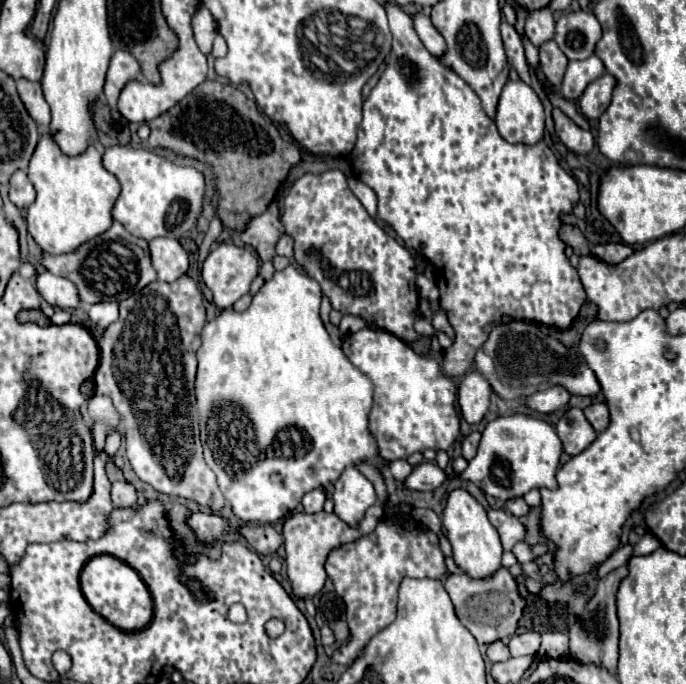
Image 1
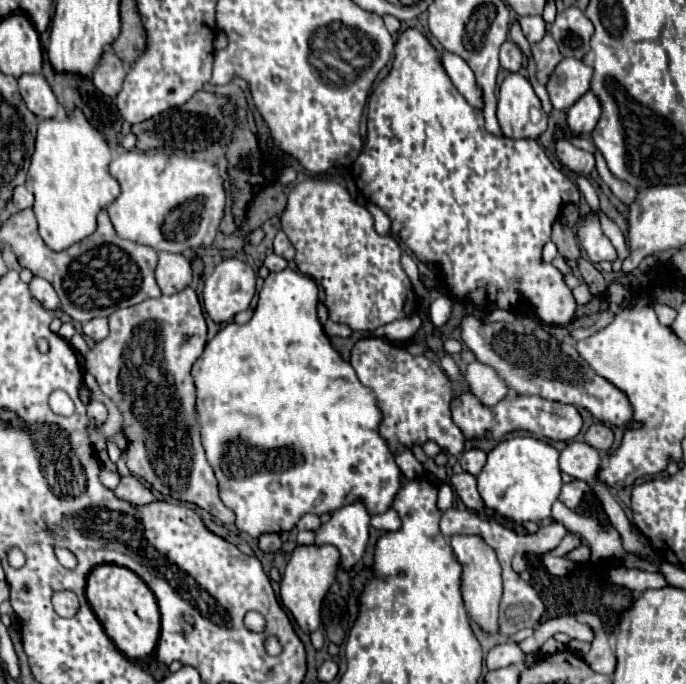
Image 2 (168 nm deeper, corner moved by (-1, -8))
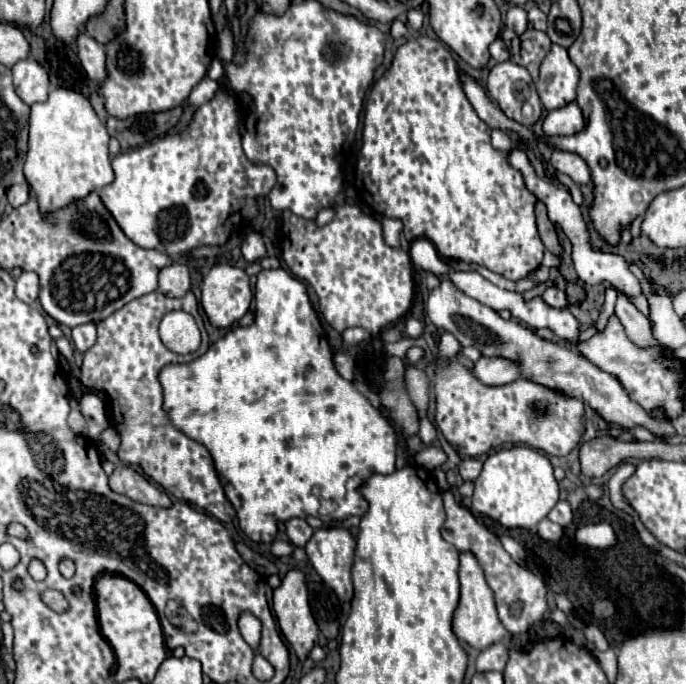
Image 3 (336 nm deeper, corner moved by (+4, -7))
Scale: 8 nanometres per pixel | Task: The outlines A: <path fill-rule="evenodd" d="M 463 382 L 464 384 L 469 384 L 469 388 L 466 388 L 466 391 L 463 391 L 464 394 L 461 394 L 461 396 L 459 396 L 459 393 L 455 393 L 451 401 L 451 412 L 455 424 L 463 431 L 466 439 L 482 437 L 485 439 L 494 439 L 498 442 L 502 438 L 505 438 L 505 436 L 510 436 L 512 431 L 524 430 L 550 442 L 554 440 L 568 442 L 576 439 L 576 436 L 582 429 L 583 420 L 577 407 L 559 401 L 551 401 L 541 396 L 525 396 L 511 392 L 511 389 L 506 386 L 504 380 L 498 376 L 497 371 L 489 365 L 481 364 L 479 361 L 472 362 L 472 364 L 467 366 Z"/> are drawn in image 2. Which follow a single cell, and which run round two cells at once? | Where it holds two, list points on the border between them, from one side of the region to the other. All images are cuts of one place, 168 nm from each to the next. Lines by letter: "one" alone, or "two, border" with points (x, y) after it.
A: two, border (466, 391), (472, 393), (485, 406), (496, 404), (510, 391)

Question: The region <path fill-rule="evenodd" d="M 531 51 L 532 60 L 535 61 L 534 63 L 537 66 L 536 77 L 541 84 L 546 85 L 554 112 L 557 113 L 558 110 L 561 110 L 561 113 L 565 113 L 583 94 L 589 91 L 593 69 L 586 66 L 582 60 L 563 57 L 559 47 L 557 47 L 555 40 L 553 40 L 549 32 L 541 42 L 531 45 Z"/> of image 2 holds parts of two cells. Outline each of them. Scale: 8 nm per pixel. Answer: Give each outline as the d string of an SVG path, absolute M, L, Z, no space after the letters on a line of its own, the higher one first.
M549 32L541 42L531 45L531 51L532 60L535 61L534 63L537 66L536 77L541 84L546 85L557 64L563 60L561 51Z
M563 57L546 84L553 110L565 113L590 89L593 69L582 60Z

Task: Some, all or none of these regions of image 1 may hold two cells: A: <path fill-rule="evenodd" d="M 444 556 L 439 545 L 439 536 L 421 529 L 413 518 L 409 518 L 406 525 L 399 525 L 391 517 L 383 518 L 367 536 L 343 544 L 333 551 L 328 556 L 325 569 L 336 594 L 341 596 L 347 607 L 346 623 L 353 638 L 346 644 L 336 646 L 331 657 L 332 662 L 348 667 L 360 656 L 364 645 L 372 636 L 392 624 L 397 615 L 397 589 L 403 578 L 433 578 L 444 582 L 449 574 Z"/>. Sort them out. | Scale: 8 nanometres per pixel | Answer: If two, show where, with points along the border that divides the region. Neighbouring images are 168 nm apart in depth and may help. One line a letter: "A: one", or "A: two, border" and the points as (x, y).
A: one

